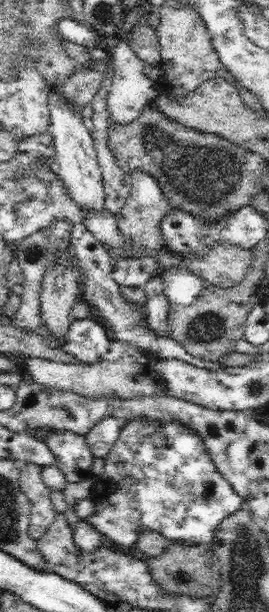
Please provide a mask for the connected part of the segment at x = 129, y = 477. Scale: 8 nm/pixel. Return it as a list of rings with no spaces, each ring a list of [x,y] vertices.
[[[147,418],[128,420],[120,428],[114,448],[103,459],[105,471],[93,477],[95,483],[90,492],[90,498],[95,502],[95,511],[85,520],[116,545],[136,548],[143,530],[154,530],[170,541],[177,540],[187,546],[212,544],[220,522],[240,510],[244,503],[222,473],[218,472],[202,437],[175,420],[168,424]]]

